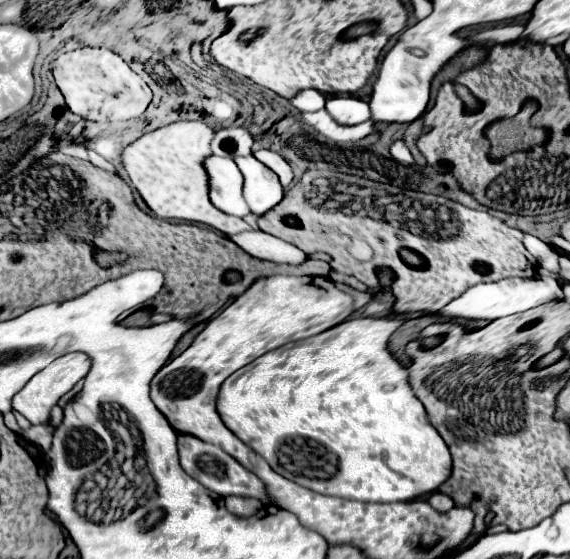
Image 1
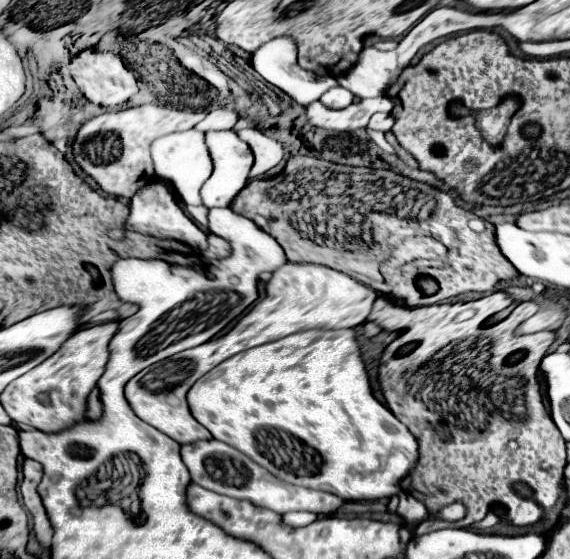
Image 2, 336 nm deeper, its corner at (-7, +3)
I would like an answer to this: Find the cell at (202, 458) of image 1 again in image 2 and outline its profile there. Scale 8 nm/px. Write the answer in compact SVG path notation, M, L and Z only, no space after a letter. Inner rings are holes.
M216 439L210 441L194 441L188 445L182 445L182 461L190 471L190 477L196 485L216 491L220 495L228 495L234 499L248 499L258 507L266 507L272 509L280 515L288 513L288 511L310 511L316 515L334 515L346 501L326 493L326 491L314 491L314 489L306 489L306 487L298 487L298 485L290 485L286 481L280 481L278 477L272 477L272 473L268 473L268 469L260 467L256 461L248 459L244 453L240 453L238 449L220 443Z

